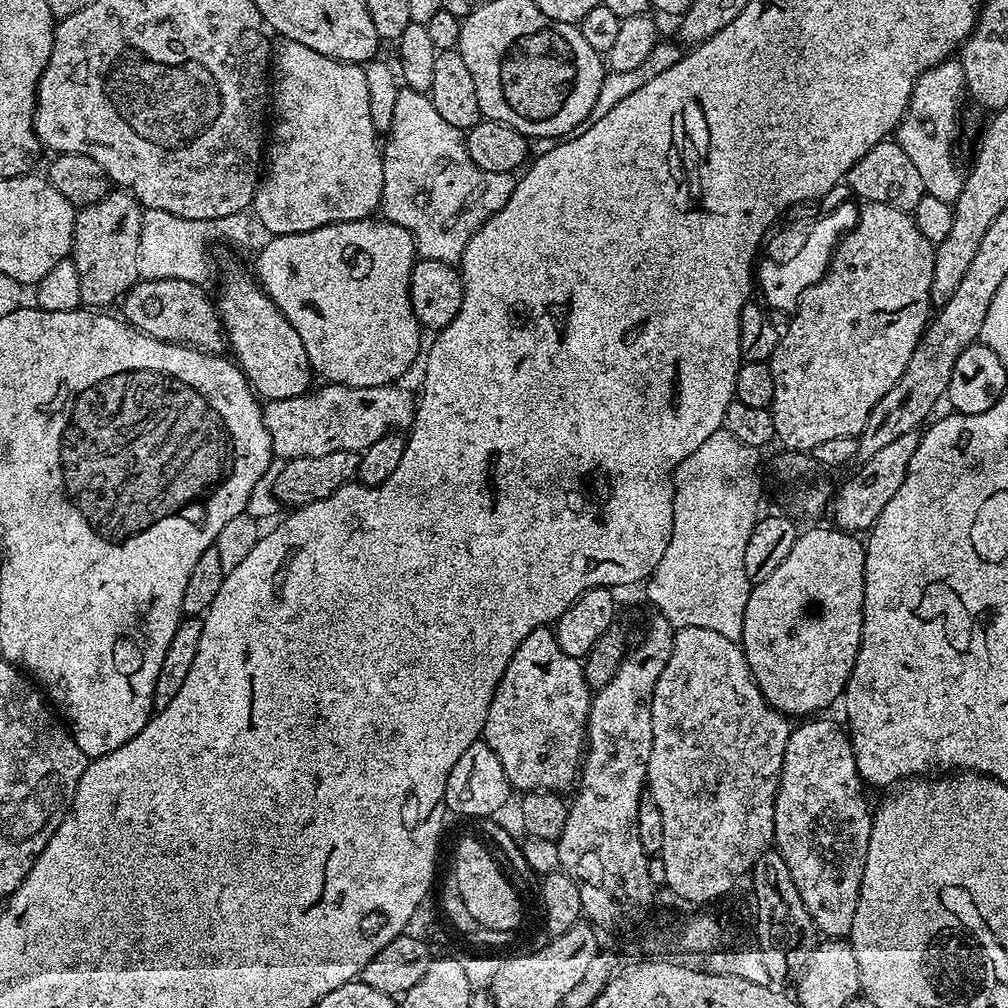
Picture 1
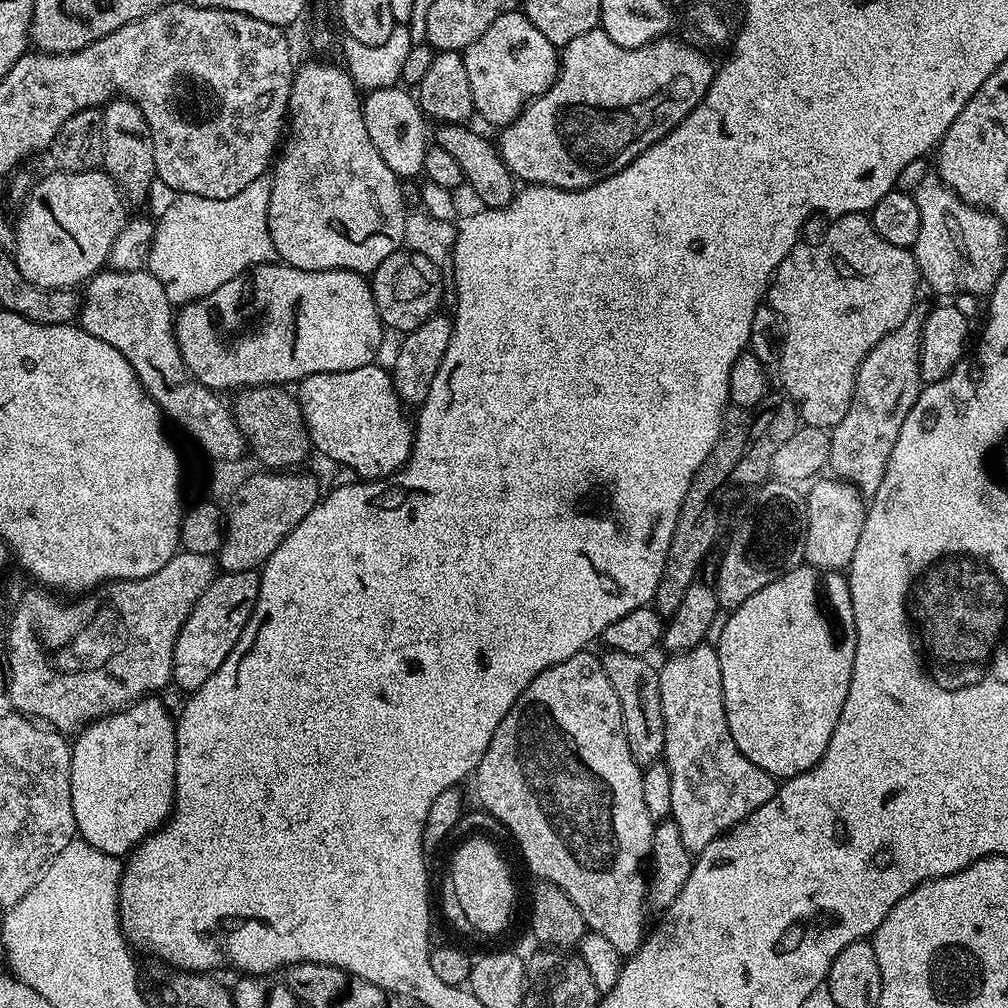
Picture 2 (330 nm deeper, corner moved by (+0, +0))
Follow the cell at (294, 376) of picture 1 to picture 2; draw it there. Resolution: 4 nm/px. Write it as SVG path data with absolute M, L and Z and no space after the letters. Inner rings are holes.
M373 362L358 370L345 372L323 372L310 374L305 380L299 381L298 399L304 425L308 428L308 439L311 447L316 448L328 460L336 464L345 464L357 472L361 481L385 480L400 471L407 464L412 453L414 424L404 417L405 405L401 404L398 394L392 385L392 374L387 367L379 368Z

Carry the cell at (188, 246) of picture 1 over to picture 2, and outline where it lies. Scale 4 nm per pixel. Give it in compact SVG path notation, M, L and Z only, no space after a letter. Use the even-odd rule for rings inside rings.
M265 174L254 178L246 190L234 194L234 198L202 198L198 194L185 192L175 197L176 201L155 221L156 229L152 235L152 245L148 251L147 271L162 282L166 298L174 306L193 304L204 296L214 294L218 286L230 282L236 276L257 268L259 264L270 264L277 259L274 242L268 229L270 210L270 190L272 177Z

